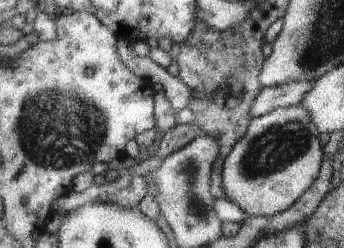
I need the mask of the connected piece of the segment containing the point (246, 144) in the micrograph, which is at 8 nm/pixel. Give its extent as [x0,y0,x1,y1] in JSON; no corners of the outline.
[223,104,326,217]

